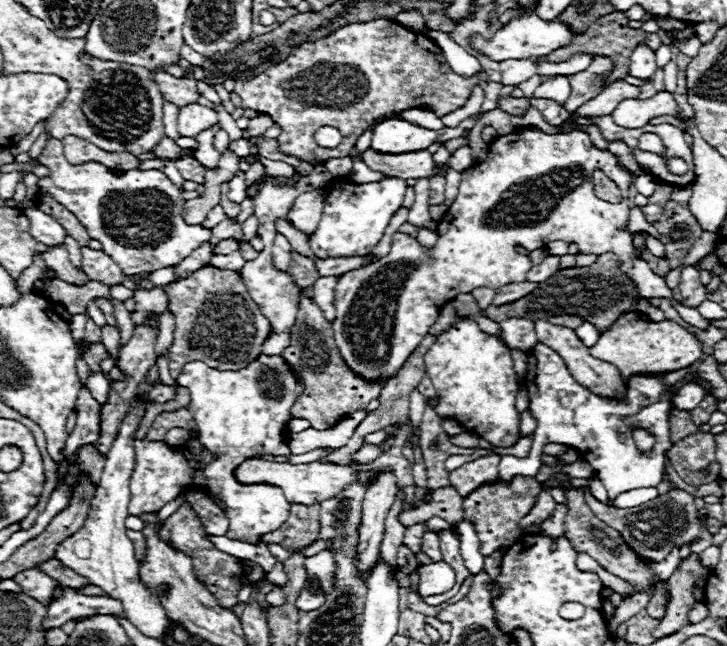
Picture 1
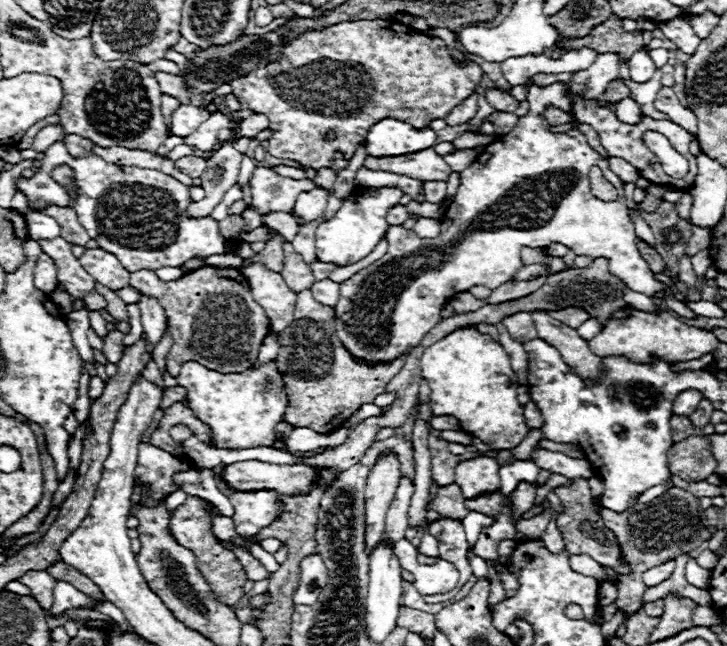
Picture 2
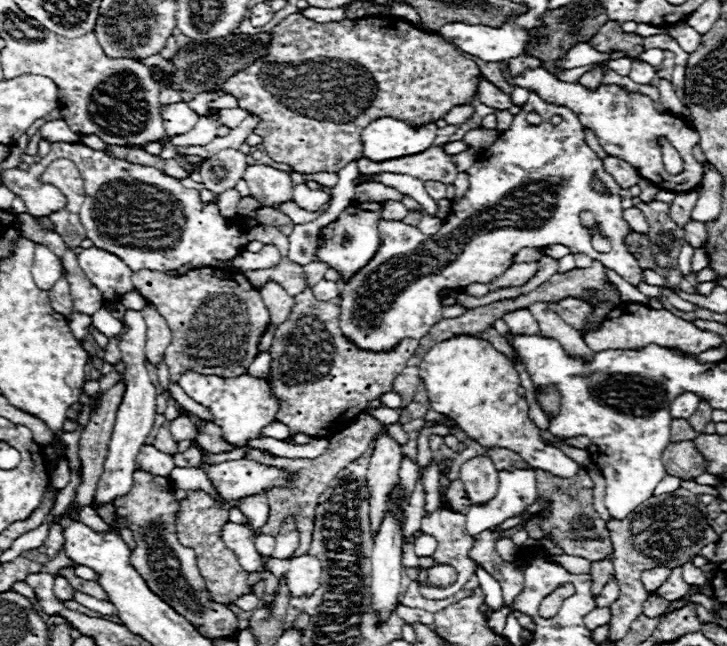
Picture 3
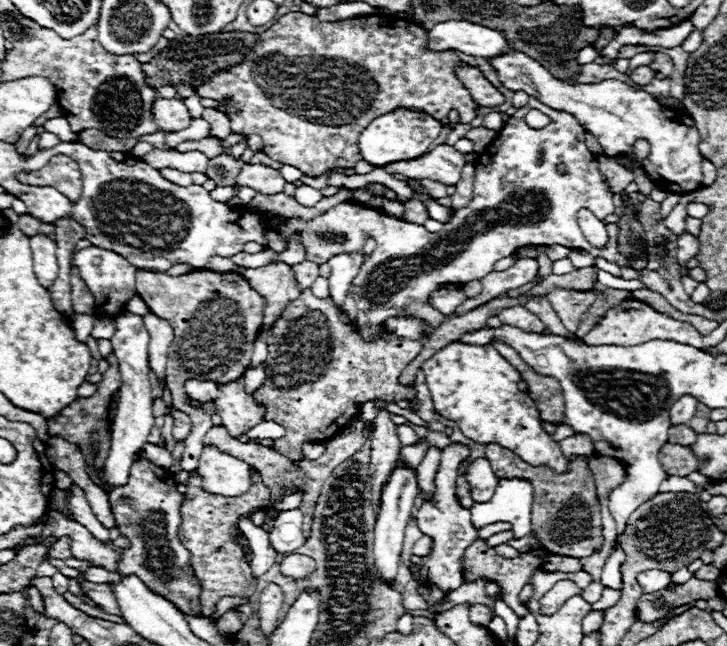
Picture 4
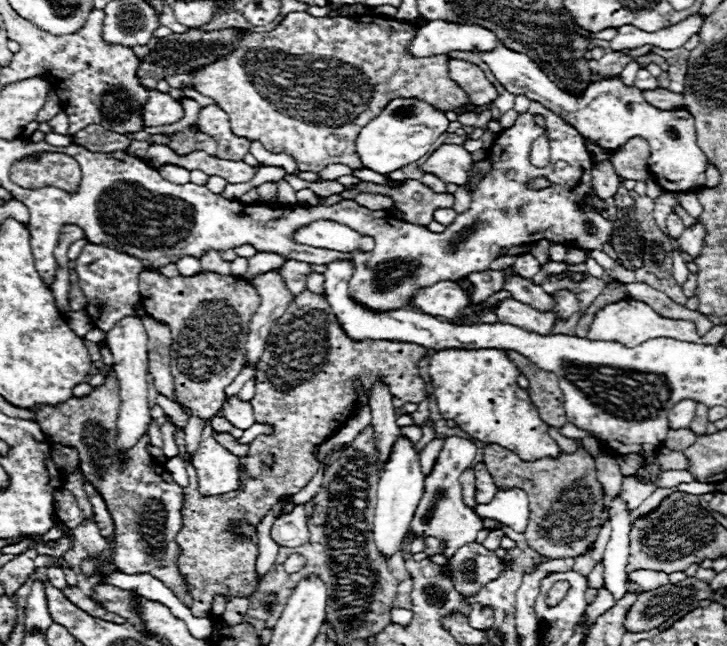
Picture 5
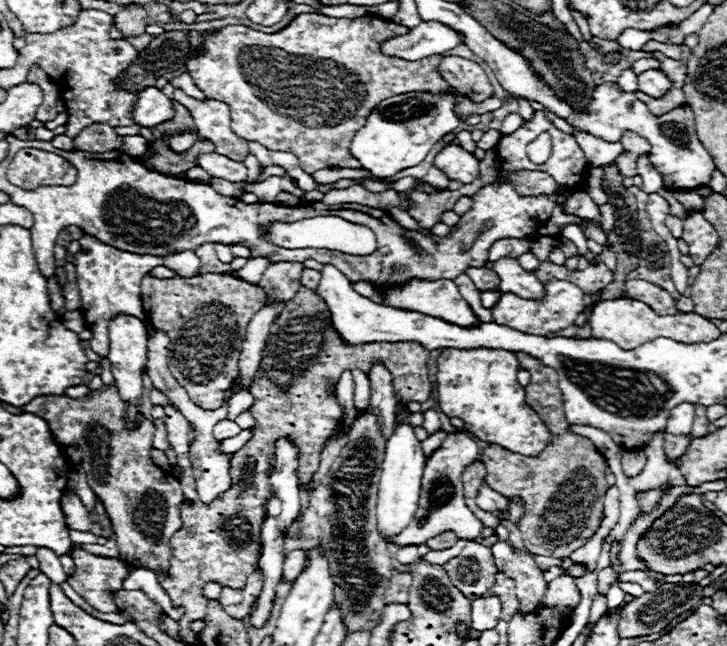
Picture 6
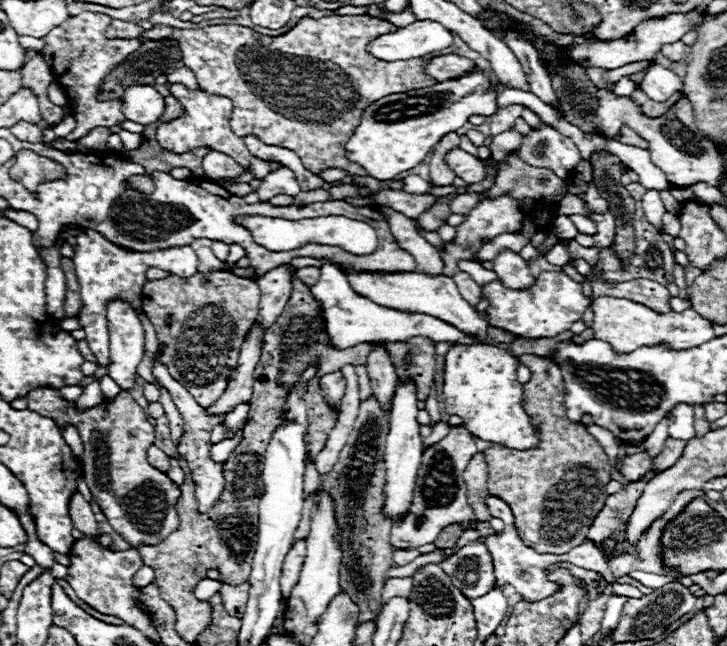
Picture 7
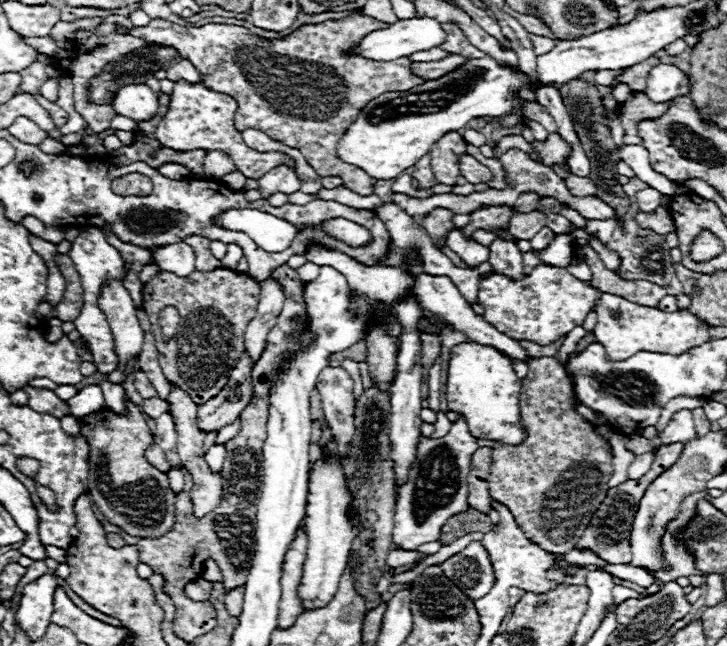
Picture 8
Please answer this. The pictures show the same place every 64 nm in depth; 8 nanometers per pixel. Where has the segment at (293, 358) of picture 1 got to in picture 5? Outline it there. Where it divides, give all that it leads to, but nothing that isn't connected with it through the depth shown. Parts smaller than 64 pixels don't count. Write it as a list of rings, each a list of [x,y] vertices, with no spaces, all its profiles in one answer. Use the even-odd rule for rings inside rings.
[[[310,290],[300,292],[300,294],[290,302],[288,310],[284,312],[284,316],[280,316],[280,318],[276,320],[276,324],[272,326],[272,332],[270,332],[270,336],[268,336],[268,340],[266,340],[266,348],[264,348],[262,360],[260,360],[260,364],[258,364],[258,370],[256,370],[256,394],[254,394],[254,398],[252,398],[252,408],[254,408],[254,414],[256,414],[256,422],[258,422],[258,424],[268,424],[268,426],[272,426],[272,434],[260,436],[260,438],[256,438],[254,442],[250,442],[250,444],[248,444],[248,446],[250,446],[248,456],[246,456],[246,458],[238,458],[238,460],[240,460],[240,490],[234,490],[232,494],[222,494],[222,496],[210,496],[210,498],[206,498],[206,496],[202,496],[202,494],[198,494],[196,484],[190,484],[190,486],[184,488],[184,504],[182,504],[184,524],[182,524],[182,530],[176,534],[176,544],[178,544],[180,550],[182,550],[182,554],[180,554],[180,558],[178,558],[178,570],[180,570],[180,574],[186,578],[188,592],[190,592],[190,596],[192,596],[190,612],[192,612],[194,616],[204,618],[210,614],[210,610],[212,610],[212,598],[214,598],[216,592],[220,592],[220,594],[226,592],[226,594],[230,594],[230,596],[246,596],[246,594],[250,594],[250,592],[254,590],[254,586],[256,586],[254,562],[256,562],[256,556],[258,556],[258,544],[256,544],[258,532],[256,532],[256,526],[258,526],[260,520],[270,512],[270,508],[280,500],[282,494],[286,494],[286,492],[290,492],[290,494],[300,492],[300,490],[312,480],[312,476],[316,474],[316,470],[318,470],[318,460],[316,460],[314,454],[312,454],[314,448],[318,448],[318,446],[320,446],[336,428],[340,428],[340,426],[354,414],[354,410],[356,410],[356,392],[354,392],[354,388],[352,388],[352,380],[354,380],[356,376],[362,378],[366,390],[370,390],[372,384],[378,380],[378,376],[382,376],[384,382],[390,386],[390,392],[394,394],[394,396],[392,396],[392,402],[394,402],[396,408],[402,408],[406,402],[416,402],[416,404],[420,404],[420,402],[424,402],[424,400],[428,398],[428,396],[426,396],[426,382],[424,382],[422,376],[420,376],[420,362],[424,360],[426,354],[428,354],[428,350],[426,350],[424,346],[412,344],[412,342],[390,342],[390,340],[364,340],[364,342],[354,342],[354,340],[350,340],[350,338],[344,334],[344,330],[340,328],[340,324],[338,324],[334,312],[332,312],[332,308],[330,308],[330,304],[326,304],[326,298],[320,296],[320,294],[314,294],[314,292],[310,292]]]

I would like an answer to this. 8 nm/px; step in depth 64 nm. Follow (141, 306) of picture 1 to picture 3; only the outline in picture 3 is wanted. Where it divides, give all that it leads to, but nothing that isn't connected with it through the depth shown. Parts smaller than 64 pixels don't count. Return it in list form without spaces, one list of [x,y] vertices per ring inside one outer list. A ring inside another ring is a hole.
[[[146,304],[146,308],[142,310],[146,328],[148,328],[148,342],[146,342],[146,358],[150,364],[158,366],[160,362],[164,362],[164,354],[166,348],[170,346],[172,340],[172,332],[168,322],[156,312],[154,306]],[[162,350],[162,352],[160,352]]]

